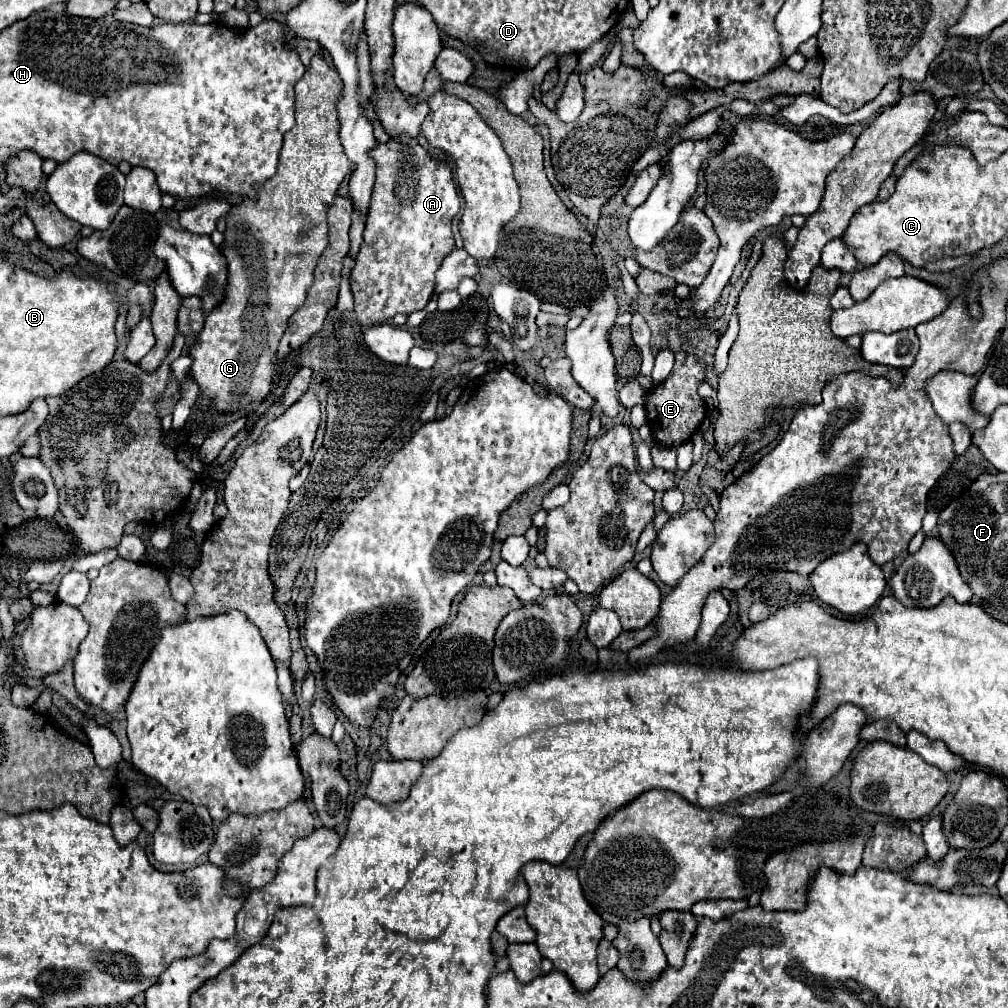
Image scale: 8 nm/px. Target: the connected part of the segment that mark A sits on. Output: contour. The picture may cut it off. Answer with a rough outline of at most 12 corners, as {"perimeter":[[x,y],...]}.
{"perimeter":[[376,143],[350,275],[362,327],[422,311],[456,247],[452,169]]}

